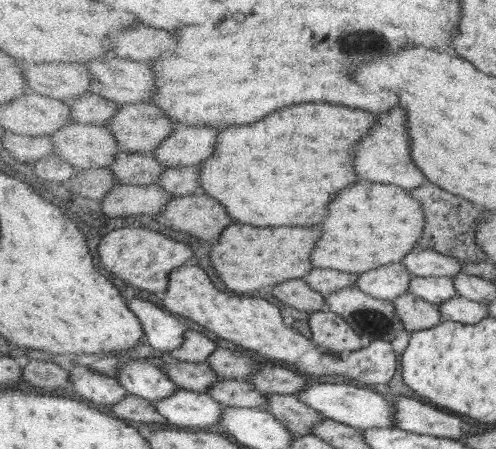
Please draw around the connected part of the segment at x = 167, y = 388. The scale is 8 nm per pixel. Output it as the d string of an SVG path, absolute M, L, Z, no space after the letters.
M126 357L119 368L119 381L128 390L128 393L140 396L153 403L172 398L174 392L180 387L174 383L169 375L156 365L143 359L130 359Z

